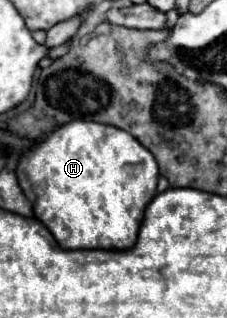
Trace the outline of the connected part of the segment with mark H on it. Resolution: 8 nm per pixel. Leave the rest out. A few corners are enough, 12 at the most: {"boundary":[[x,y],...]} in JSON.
{"boundary":[[71,121],[19,183],[63,249],[135,245],[157,161]]}

